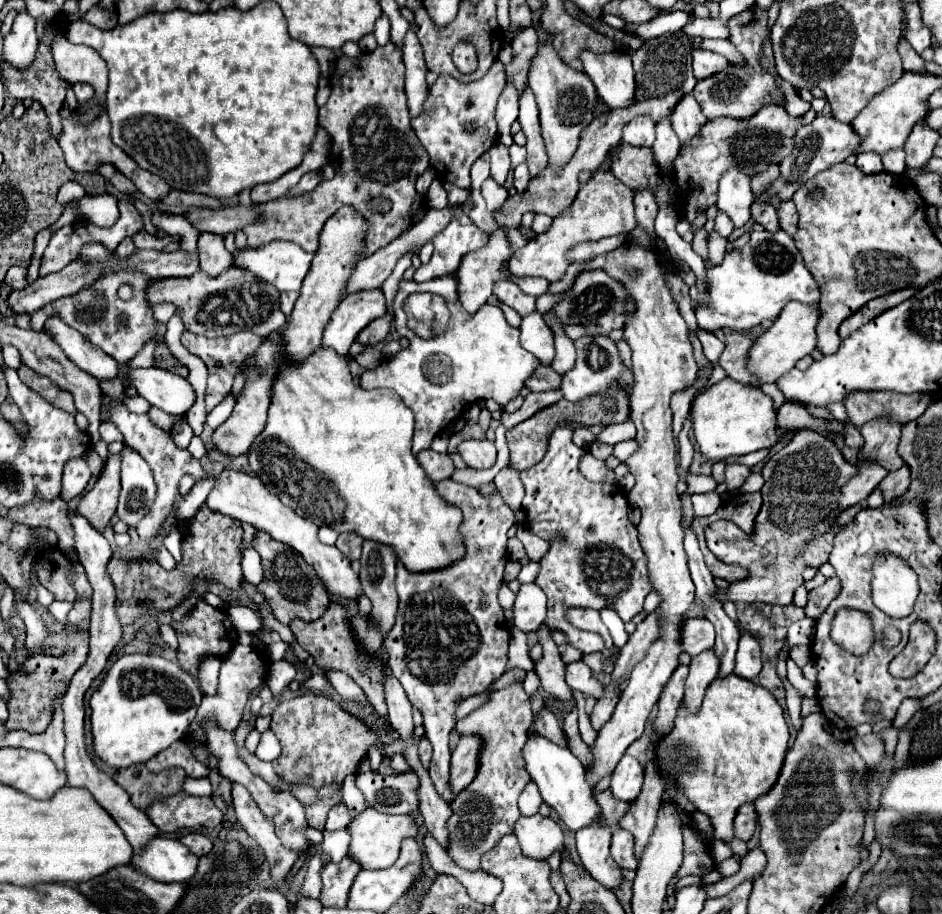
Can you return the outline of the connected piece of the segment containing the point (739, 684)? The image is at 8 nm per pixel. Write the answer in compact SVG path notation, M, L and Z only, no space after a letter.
M730 674L726 678L716 678L708 686L698 712L692 712L684 702L680 704L674 728L654 746L654 758L662 780L672 780L674 786L696 806L696 810L710 816L714 824L714 838L726 842L734 838L732 820L736 810L744 802L754 802L776 782L786 756L788 736L788 724L776 698L766 688Z

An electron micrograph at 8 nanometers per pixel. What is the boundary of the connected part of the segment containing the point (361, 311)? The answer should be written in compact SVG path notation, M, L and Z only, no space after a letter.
M380 288L352 292L332 314L332 320L324 330L322 344L332 346L342 356L348 356L358 332L384 314L386 298Z

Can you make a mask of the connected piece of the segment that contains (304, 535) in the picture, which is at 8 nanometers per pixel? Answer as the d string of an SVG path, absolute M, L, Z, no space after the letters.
M224 470L214 486L214 490L208 494L206 500L208 508L212 512L230 516L238 522L250 524L254 530L270 534L274 540L292 546L296 552L304 556L304 560L316 570L316 574L322 578L326 584L328 592L340 598L358 598L362 594L362 586L358 580L358 574L350 568L350 560L336 548L322 544L318 540L318 526L312 520L306 520L298 516L292 508L284 506L276 494L272 494L258 476L250 476L244 472L234 472L234 470Z

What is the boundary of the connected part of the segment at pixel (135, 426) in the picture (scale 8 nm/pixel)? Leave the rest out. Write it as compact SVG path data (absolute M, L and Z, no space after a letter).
M110 398L110 408L108 408L108 418L106 422L112 422L116 424L116 428L122 432L124 436L124 444L134 448L152 468L152 474L154 474L154 480L158 484L158 494L156 494L156 502L152 506L152 516L148 516L148 520L142 520L138 524L138 536L142 540L142 544L150 546L150 544L156 544L156 540L160 538L160 530L164 528L164 522L166 518L170 516L174 504L176 504L176 498L180 498L180 492L178 492L178 484L180 484L180 478L184 474L192 474L196 480L200 478L206 478L206 472L202 470L200 462L184 448L178 448L172 440L170 434L166 434L164 430L156 428L146 414L134 414L126 408L124 400L118 400L118 398Z

